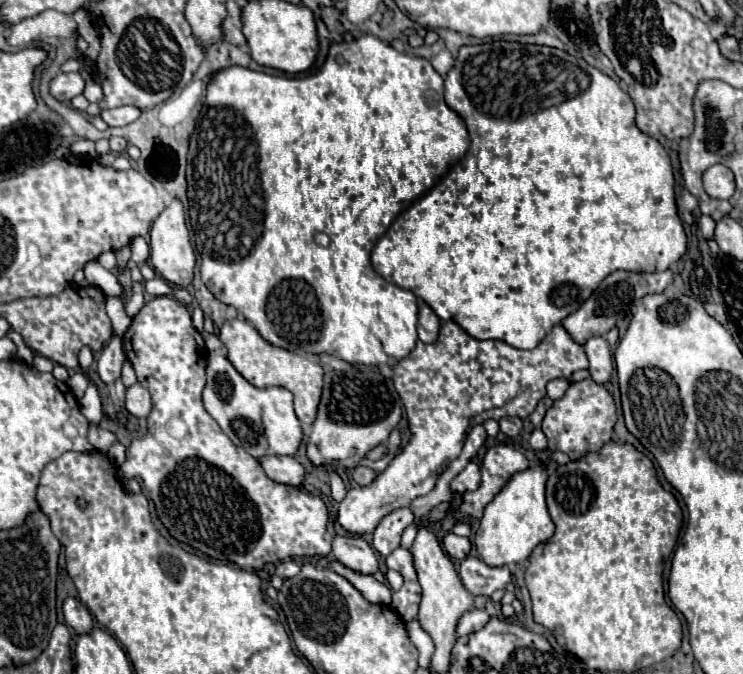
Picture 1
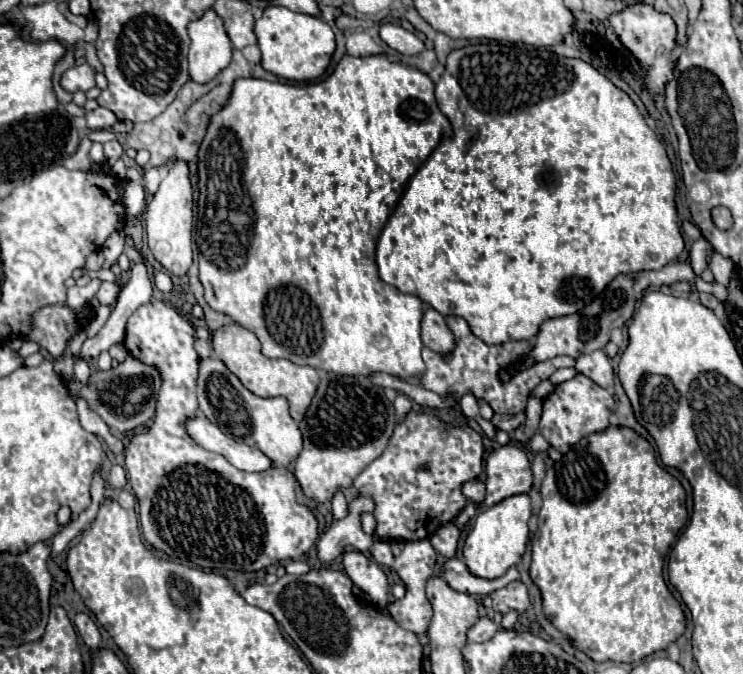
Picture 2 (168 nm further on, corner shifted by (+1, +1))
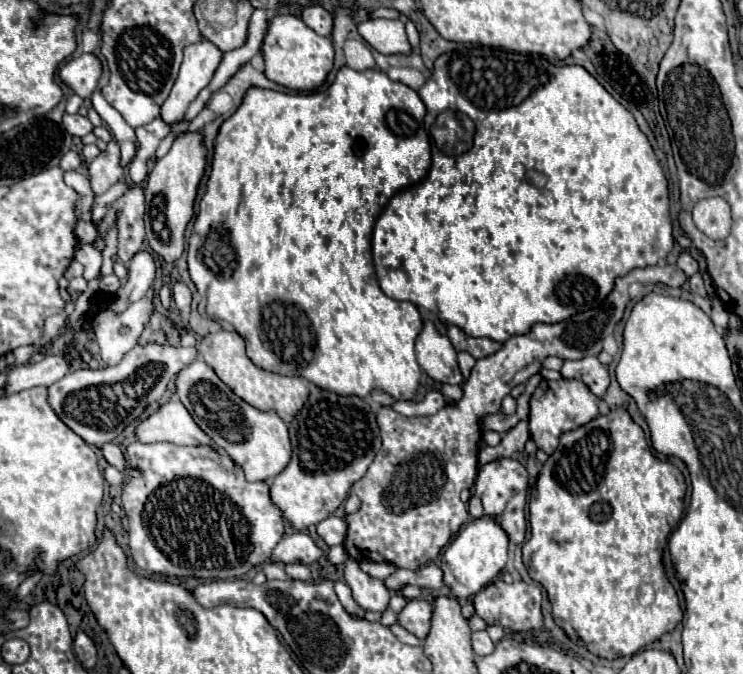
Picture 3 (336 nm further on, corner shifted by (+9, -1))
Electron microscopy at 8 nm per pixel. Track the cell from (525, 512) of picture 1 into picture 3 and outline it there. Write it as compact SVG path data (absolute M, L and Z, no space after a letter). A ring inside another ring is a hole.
M491 517L473 519L461 527L457 537L447 545L439 569L443 571L443 583L457 599L467 599L491 583L507 563L509 537Z

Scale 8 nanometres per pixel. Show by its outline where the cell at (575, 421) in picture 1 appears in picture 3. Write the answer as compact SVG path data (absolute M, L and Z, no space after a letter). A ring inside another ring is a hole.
M543 379L529 401L531 439L537 443L539 449L551 455L559 445L559 435L563 431L573 431L575 427L581 427L583 423L589 423L591 419L595 419L595 415L599 415L599 401L601 399L597 395L591 395L591 391L587 391L583 383L575 383L575 379L557 379L557 381Z

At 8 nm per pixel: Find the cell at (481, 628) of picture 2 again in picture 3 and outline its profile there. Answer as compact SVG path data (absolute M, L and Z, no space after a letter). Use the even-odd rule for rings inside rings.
M475 631L473 633L473 651L477 655L489 655L489 653L493 653L493 649L495 649L495 645L489 639L487 631Z

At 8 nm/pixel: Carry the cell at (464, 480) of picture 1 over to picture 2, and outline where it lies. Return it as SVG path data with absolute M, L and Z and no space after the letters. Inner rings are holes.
M469 479L469 481L463 483L461 493L465 495L467 501L479 503L479 501L483 501L483 497L485 497L485 483L483 483L481 479Z

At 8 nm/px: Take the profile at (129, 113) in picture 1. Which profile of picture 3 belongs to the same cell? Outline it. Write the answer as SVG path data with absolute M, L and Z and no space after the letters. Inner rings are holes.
M65 113L65 115L63 115L63 127L65 127L67 133L71 133L71 135L75 135L75 137L83 137L83 135L87 135L87 133L93 129L91 121L89 121L87 117L81 117L79 113L77 113L77 115Z

